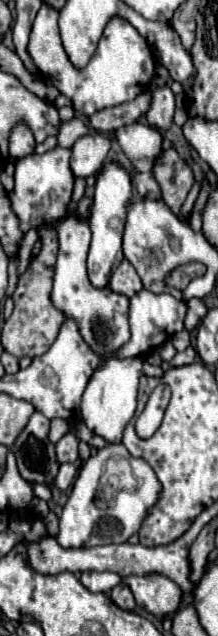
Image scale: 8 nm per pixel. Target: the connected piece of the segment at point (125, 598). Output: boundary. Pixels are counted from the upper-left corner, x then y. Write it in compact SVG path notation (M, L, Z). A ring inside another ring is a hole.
M125 582L117 584L117 586L109 592L109 596L111 596L111 600L113 600L119 608L123 608L123 610L133 610L133 608L135 608L133 592L129 590L129 586L127 586Z

